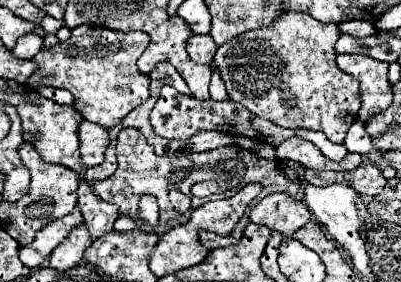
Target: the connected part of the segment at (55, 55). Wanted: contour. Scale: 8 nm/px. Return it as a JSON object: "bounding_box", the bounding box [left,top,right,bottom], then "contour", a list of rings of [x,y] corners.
{"bounding_box":[28,24,150,128],"contour":[[[82,24],[72,30],[72,36],[66,42],[42,48],[34,56],[40,70],[28,80],[28,84],[70,90],[74,94],[76,110],[86,120],[112,128],[122,122],[128,112],[148,100],[148,76],[140,74],[136,66],[136,60],[142,56],[148,44],[150,36],[144,32],[116,32]]]}

